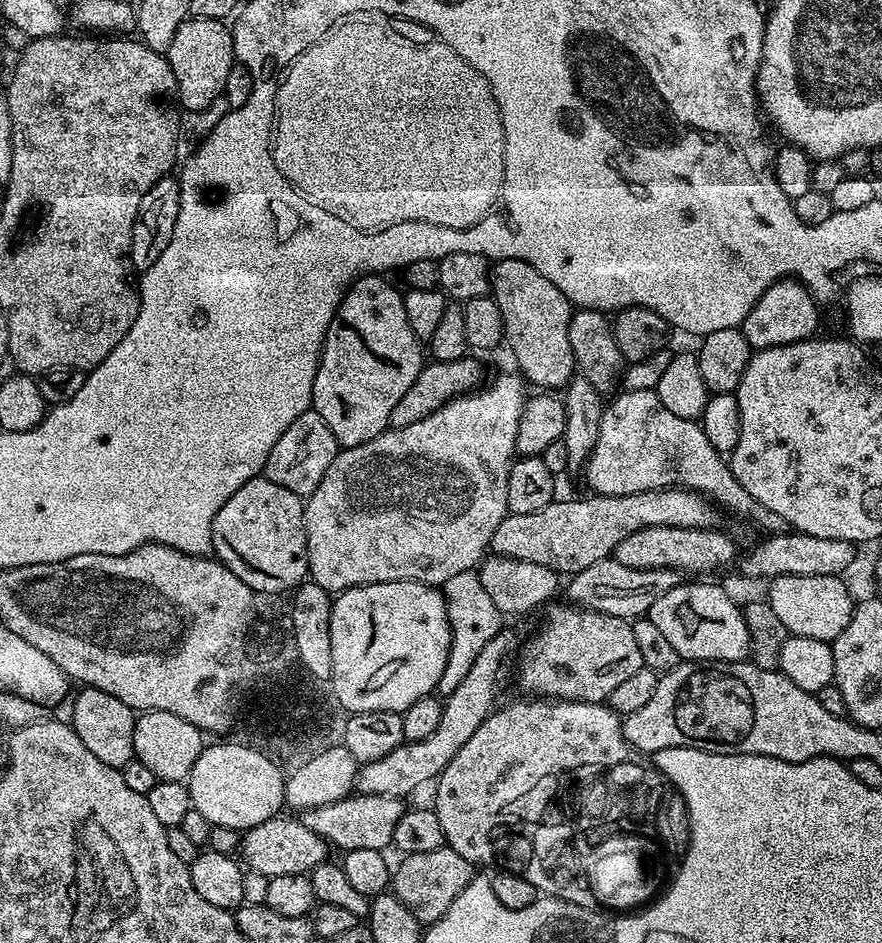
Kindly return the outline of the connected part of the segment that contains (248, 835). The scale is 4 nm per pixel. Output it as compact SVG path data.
M281 814L262 822L258 826L247 829L242 836L243 863L251 871L266 874L268 877L282 874L308 874L312 869L329 859L330 845L310 826L306 826L301 819L291 820L287 814Z

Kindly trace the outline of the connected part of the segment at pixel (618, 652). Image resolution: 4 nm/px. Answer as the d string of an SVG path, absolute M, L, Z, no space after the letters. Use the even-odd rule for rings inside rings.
M563 603L557 608L549 607L548 617L536 636L525 644L523 641L519 653L520 684L528 691L525 693L536 698L581 700L584 704L607 701L621 682L644 667L632 625L617 616Z

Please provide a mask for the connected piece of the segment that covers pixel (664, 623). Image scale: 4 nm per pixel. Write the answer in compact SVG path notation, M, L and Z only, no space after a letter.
M681 582L650 606L646 619L658 626L660 633L684 660L749 659L752 639L741 605L736 605L716 584Z

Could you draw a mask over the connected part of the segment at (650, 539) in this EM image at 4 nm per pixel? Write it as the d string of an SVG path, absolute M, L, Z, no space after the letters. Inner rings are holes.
M654 526L643 528L618 542L614 559L622 562L622 566L634 566L634 570L654 570L655 568L674 568L681 574L687 572L712 572L715 568L722 568L738 556L736 544L724 532L719 532L719 527L711 528L671 528L670 526Z

